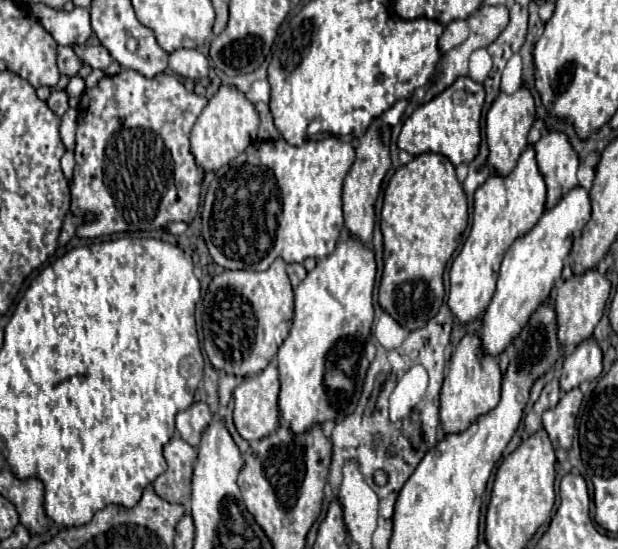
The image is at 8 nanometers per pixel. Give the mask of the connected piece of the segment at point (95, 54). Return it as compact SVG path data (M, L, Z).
M73 45L73 49L76 55L82 59L82 63L90 65L92 69L106 69L112 61L110 53L102 45Z

